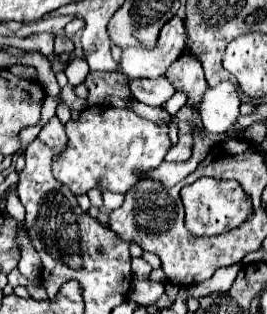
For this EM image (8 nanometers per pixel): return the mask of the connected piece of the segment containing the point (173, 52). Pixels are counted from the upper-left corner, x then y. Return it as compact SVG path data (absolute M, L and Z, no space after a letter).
M172 17L158 37L154 51L122 51L120 69L130 79L160 79L166 75L168 67L176 63L186 51L186 29L180 17Z

